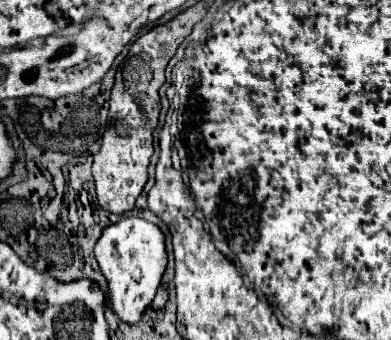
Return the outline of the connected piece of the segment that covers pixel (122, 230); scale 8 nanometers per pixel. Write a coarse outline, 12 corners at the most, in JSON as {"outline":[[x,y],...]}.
{"outline":[[139,216],[103,230],[109,300],[139,322],[167,266],[161,228]]}

